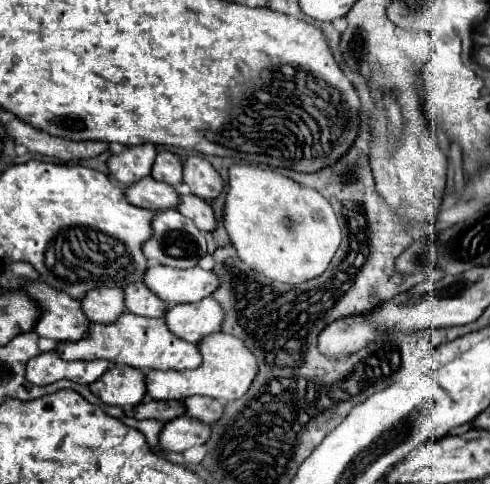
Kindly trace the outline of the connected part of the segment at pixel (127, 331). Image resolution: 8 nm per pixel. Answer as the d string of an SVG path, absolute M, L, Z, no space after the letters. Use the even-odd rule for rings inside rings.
M122 314L114 324L90 324L90 336L78 342L60 342L56 352L64 360L110 360L114 364L126 364L140 370L188 370L202 364L202 354L198 346L176 338L166 322L160 318L144 318L136 314Z

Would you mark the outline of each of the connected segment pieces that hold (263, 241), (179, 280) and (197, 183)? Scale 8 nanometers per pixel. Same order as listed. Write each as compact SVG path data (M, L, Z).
M238 164L230 168L224 226L246 266L284 284L318 278L328 268L340 244L336 214L322 194L260 166Z
M150 266L144 274L144 282L168 306L200 302L212 296L220 286L220 280L214 272L206 272L198 266L186 270L176 270L170 266Z
M188 156L184 160L184 182L190 186L194 196L206 202L218 198L224 188L222 176L204 156Z

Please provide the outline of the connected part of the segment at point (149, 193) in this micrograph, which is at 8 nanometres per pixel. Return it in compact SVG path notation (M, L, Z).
M152 176L128 186L126 196L128 196L128 202L132 202L134 206L148 208L152 212L170 210L170 208L176 210L180 204L178 192L164 182L156 182Z

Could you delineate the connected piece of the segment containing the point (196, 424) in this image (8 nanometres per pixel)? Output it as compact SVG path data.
M180 416L164 424L164 430L160 434L160 444L164 450L184 452L196 444L204 444L208 440L208 434L210 434L208 424L190 416Z

